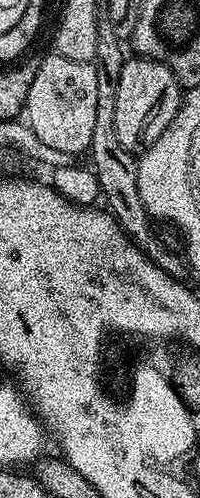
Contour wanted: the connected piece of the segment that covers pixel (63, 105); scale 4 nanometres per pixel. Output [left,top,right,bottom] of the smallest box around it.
[24,54,99,154]

